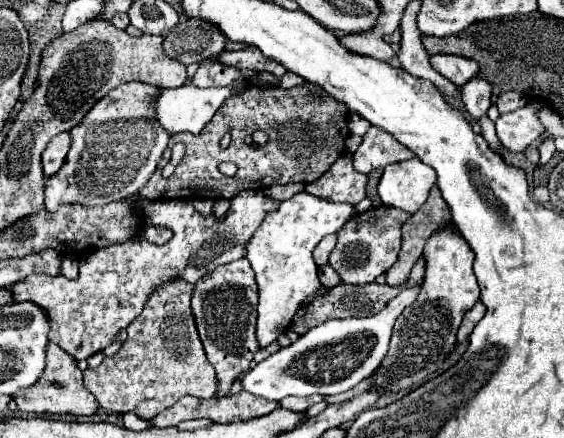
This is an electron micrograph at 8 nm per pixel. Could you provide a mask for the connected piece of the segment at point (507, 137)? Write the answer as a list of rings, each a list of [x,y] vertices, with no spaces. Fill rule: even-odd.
[[[529,101],[521,109],[499,115],[499,119],[495,121],[495,127],[497,127],[497,135],[499,135],[499,141],[503,143],[503,147],[507,147],[511,151],[515,151],[515,149],[523,151],[527,147],[537,145],[537,141],[545,133],[545,127],[541,125],[541,121],[535,115],[535,111],[541,107],[545,107],[545,105],[537,103],[537,101]]]

